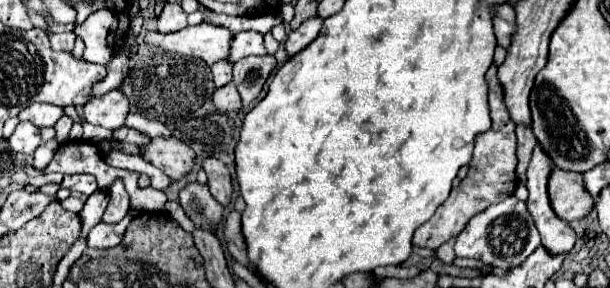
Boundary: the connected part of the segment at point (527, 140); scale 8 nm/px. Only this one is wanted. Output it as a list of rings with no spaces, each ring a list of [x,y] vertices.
[[[518,124],[516,126],[516,136],[518,136],[518,168],[516,168],[516,174],[518,174],[518,180],[520,182],[526,182],[526,168],[528,168],[528,162],[532,158],[532,150],[536,146],[536,138],[530,130],[530,126],[522,126]]]

